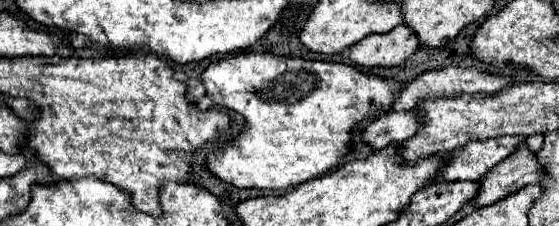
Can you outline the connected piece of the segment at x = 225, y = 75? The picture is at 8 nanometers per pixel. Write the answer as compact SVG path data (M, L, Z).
M241 53L235 57L219 59L203 71L201 81L213 103L241 113L249 127L247 133L241 133L235 139L235 143L209 155L207 165L211 173L235 187L257 187L271 191L297 187L341 165L343 157L351 149L353 133L357 131L359 123L369 117L389 113L391 103L395 103L399 91L403 91L405 85L393 77L363 73L355 65L347 63L291 59L271 53Z

